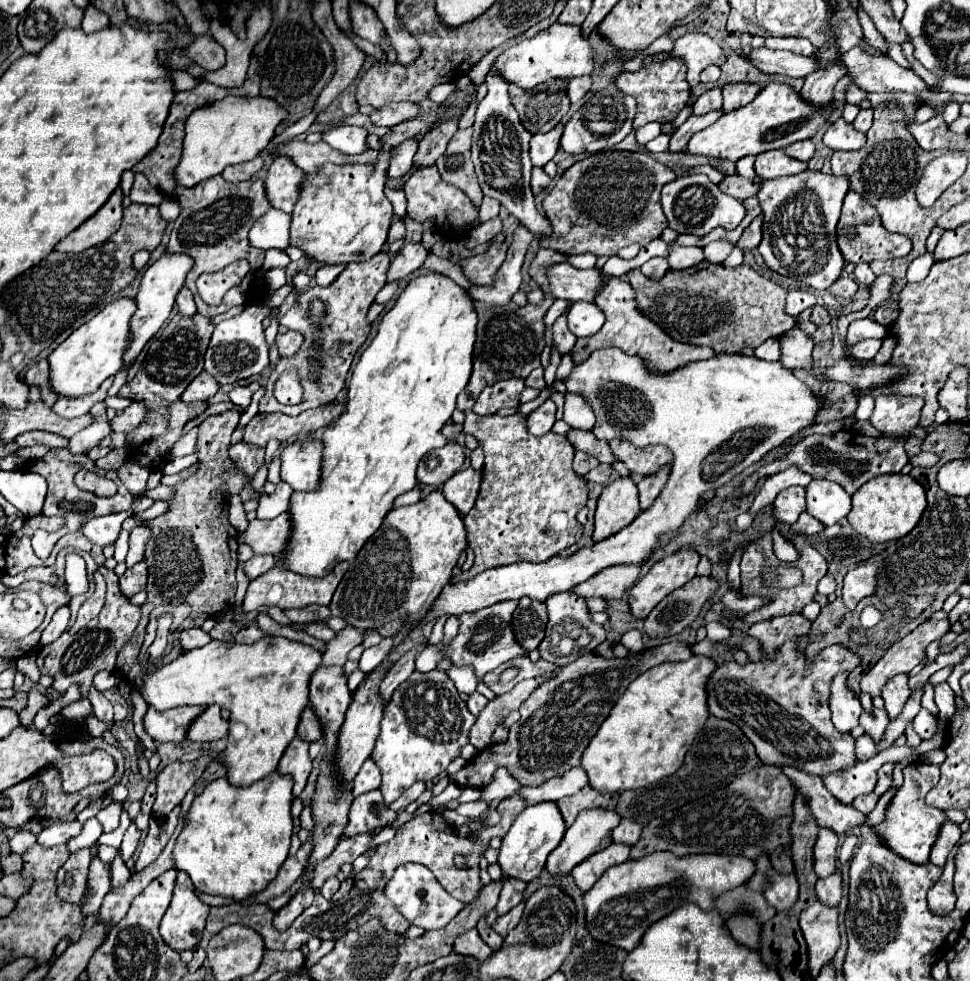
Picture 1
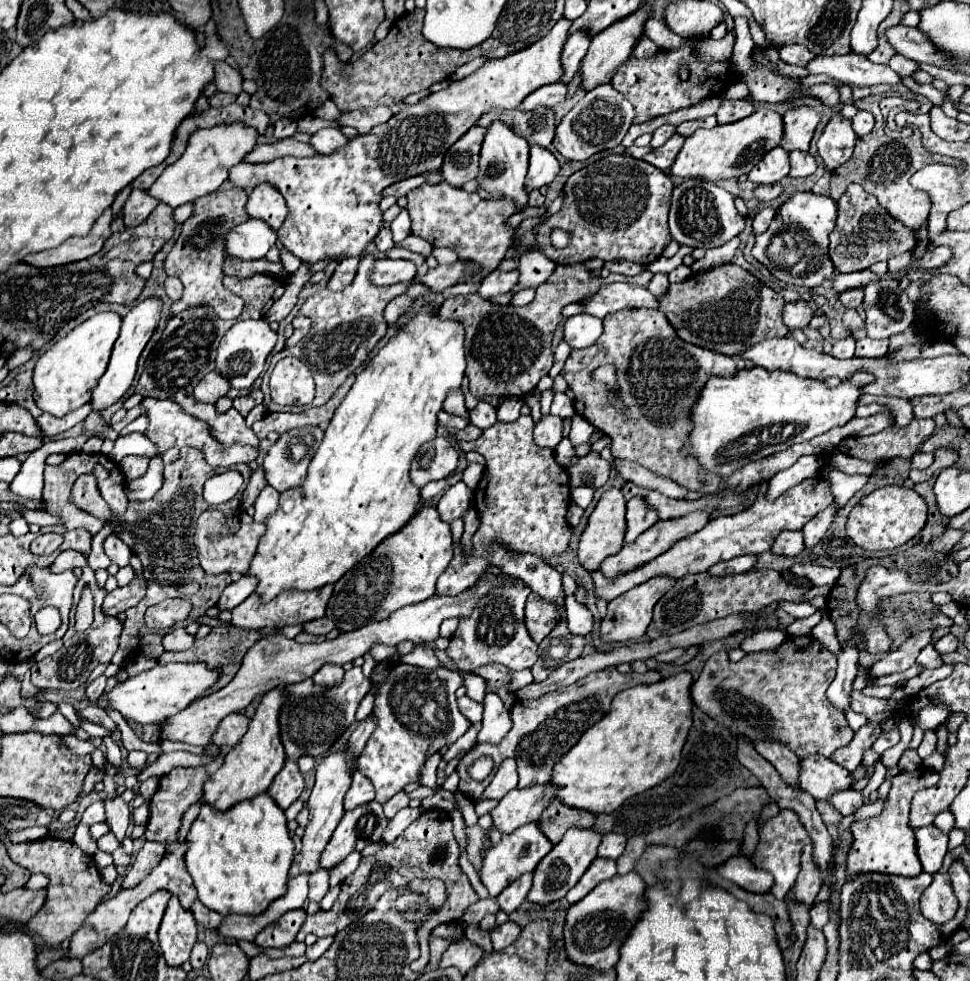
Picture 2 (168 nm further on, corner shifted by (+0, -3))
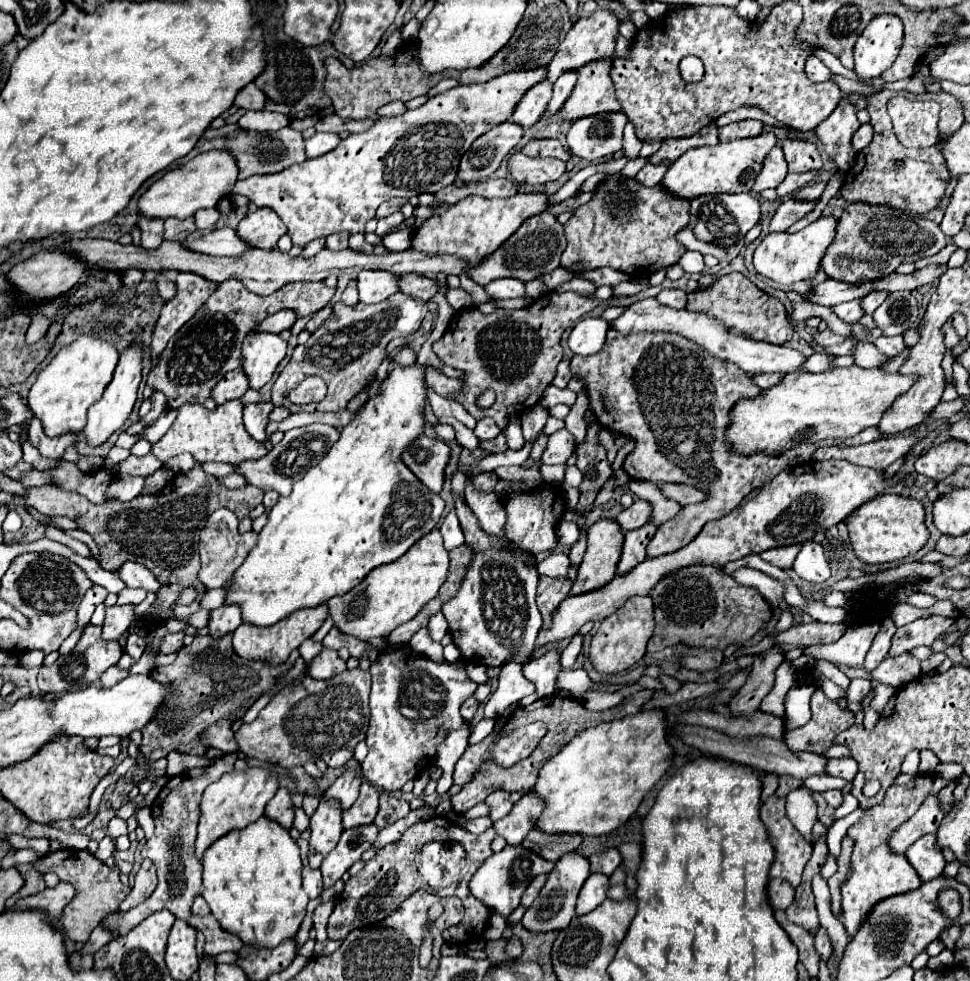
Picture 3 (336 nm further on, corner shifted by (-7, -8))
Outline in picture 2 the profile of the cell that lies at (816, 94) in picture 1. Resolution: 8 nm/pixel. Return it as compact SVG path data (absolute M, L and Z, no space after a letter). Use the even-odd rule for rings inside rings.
M809 107L791 109L783 115L783 139L781 147L791 151L809 151L813 131L821 115Z

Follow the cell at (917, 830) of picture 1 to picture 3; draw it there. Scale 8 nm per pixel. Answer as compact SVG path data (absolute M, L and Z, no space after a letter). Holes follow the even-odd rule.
M916 774L904 786L890 786L886 790L884 800L878 806L874 806L858 824L848 828L848 836L854 840L852 868L850 868L846 882L842 884L842 916L844 916L844 928L848 932L848 938L852 938L856 934L860 922L866 918L868 910L872 910L872 906L876 902L880 902L888 896L894 896L894 894L916 890L922 884L920 876L916 874L916 870L908 862L908 858L904 858L904 854L894 854L890 850L888 838L918 810L920 802L928 794L940 792L946 784L948 784L948 780L944 780L942 776Z

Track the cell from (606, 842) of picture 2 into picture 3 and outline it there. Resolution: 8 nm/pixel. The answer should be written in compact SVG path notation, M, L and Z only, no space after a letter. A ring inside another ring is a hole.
M608 848L604 852L598 852L594 856L590 856L590 866L592 866L592 872L602 872L602 874L612 874L622 862L622 856L616 848Z

